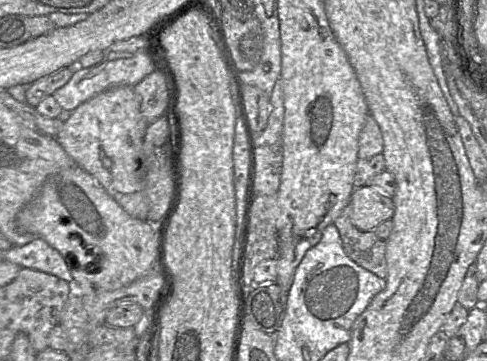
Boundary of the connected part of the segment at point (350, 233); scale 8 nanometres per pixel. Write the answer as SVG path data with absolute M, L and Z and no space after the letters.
M349 203L334 220L343 249L358 265L380 278L387 276L386 245L393 228L393 221L384 221L369 231L360 231L351 222Z

